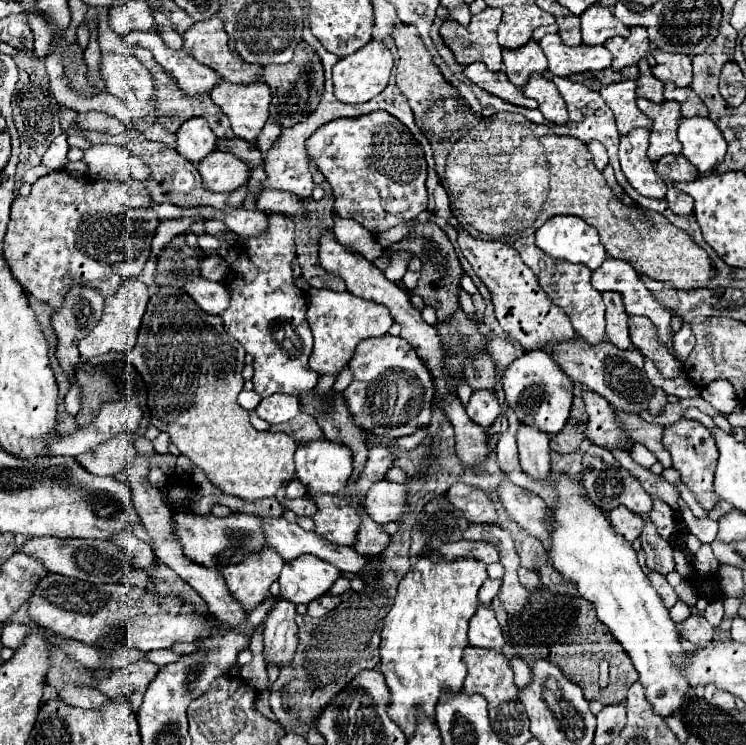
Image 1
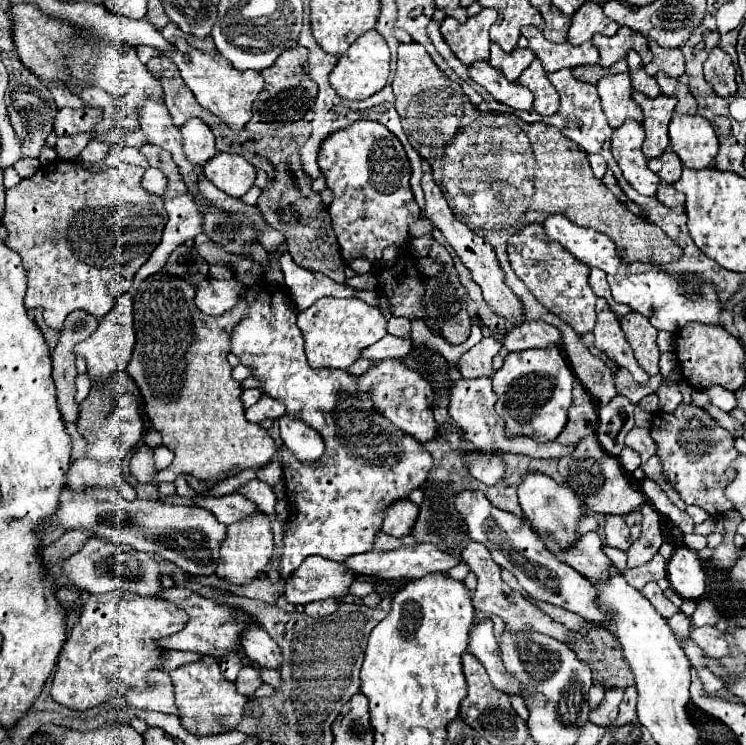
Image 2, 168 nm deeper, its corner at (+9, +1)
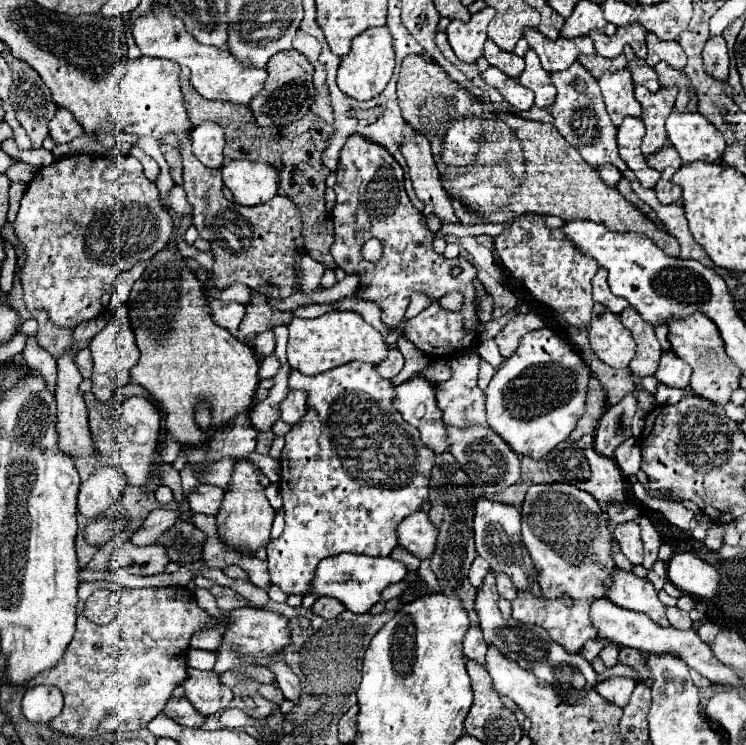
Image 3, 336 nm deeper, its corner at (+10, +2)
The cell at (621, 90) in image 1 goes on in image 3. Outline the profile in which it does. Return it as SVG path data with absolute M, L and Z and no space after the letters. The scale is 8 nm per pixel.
M628 70L606 72L598 82L604 94L606 110L616 126L620 126L626 116L642 116L642 106L634 98L634 84Z

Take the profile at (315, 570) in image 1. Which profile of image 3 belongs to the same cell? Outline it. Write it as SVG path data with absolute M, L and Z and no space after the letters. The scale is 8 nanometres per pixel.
M338 554L334 558L326 558L316 568L316 580L312 594L316 596L332 596L340 600L348 610L356 614L368 612L374 604L380 602L382 590L394 582L402 582L406 576L406 566L392 558L372 558L358 554Z

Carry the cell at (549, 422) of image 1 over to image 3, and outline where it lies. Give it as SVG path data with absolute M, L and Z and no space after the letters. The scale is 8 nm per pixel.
M544 326L522 336L516 352L500 364L500 370L488 384L486 390L486 408L488 408L488 426L510 444L516 454L530 456L534 460L542 460L550 450L554 450L560 442L564 442L570 432L576 428L576 422L582 418L586 388L590 380L590 368L582 360L582 356L552 328Z

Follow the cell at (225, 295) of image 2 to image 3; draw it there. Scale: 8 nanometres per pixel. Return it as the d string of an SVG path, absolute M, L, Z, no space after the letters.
M210 298L208 304L210 304L210 310L212 310L214 322L222 328L228 328L230 334L236 336L238 326L240 326L242 318L246 316L246 308L238 302L222 302L218 298Z

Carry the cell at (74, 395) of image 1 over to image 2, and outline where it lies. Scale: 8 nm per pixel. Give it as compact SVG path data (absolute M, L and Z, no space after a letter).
M77 375L75 387L77 387L77 393L75 393L75 401L77 401L77 403L81 403L81 401L87 397L89 389L91 389L91 381L89 381L89 375Z

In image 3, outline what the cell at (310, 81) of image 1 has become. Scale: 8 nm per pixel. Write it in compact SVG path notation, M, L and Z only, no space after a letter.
M286 50L278 52L278 56L272 56L266 64L266 70L268 70L268 80L264 84L264 90L258 96L254 96L254 100L250 102L258 126L284 126L304 116L310 110L316 96L316 88L312 84L312 74L314 74L312 62L296 50Z

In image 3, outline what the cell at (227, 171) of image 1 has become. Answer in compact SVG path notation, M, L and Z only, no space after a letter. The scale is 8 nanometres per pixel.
M226 160L222 166L224 186L232 190L234 202L242 206L266 204L278 194L280 176L272 164L250 160Z

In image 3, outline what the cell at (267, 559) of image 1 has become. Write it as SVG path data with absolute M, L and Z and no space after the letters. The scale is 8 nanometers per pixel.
M248 458L236 460L230 484L224 492L224 500L222 500L224 504L220 504L220 510L216 514L218 534L224 538L224 544L232 550L248 548L250 552L256 552L260 546L268 544L268 540L270 540L274 508L270 506L268 498L264 496L264 486L260 484L256 470L258 470L258 466L254 466Z

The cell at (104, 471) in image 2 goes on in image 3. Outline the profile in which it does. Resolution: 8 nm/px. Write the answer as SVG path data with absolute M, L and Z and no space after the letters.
M98 468L78 494L78 510L86 518L96 518L114 508L126 490L126 478L116 468Z

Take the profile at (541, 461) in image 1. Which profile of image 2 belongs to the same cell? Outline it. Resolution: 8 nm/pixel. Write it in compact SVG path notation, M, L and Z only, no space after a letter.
M527 471L521 485L517 487L517 497L519 497L525 517L531 521L531 525L535 529L539 529L541 535L553 533L555 539L559 541L559 545L573 543L579 537L579 533L575 531L575 523L583 515L581 499L575 493L571 493L565 485L555 483L549 475L543 475L539 471Z

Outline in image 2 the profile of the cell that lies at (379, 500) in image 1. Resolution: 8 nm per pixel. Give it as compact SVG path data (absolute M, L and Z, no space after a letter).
M395 501L395 505L387 505L383 511L383 531L393 537L401 537L411 533L411 527L417 519L419 507L407 501Z

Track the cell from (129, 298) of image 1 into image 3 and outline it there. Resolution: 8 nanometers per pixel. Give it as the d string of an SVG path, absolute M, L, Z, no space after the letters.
M120 306L110 322L104 326L102 332L98 332L90 342L92 358L94 358L94 370L92 370L92 392L98 402L108 402L114 392L130 382L130 368L138 362L140 352L134 340L134 332L130 328L130 318L126 306Z

